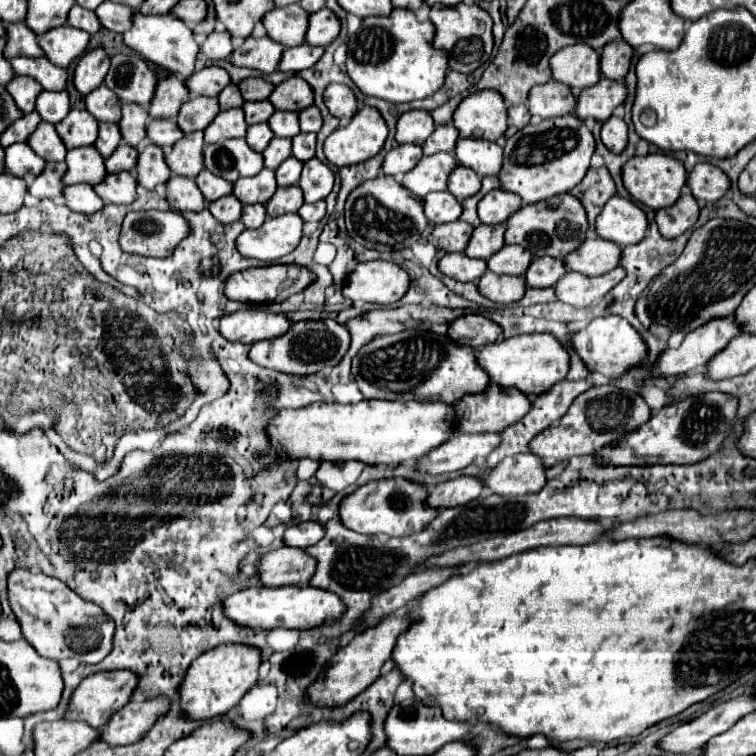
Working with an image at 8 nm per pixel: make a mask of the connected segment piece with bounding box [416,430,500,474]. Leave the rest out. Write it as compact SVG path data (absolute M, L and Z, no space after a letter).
M456 430L448 442L432 450L424 460L418 460L416 466L420 472L444 474L462 470L474 462L478 456L488 456L494 446L498 446L500 434L462 434Z

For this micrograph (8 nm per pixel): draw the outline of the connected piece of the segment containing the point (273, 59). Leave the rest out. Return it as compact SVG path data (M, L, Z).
M268 36L262 38L246 38L246 42L234 50L232 62L236 66L246 66L246 68L256 68L264 74L272 74L278 70L278 62L282 60L284 46L274 42Z

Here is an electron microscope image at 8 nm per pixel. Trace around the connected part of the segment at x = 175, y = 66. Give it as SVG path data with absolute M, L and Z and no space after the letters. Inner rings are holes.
M136 14L134 26L122 38L132 50L142 54L146 60L150 60L174 74L180 74L182 80L188 80L194 74L198 44L194 40L194 32L178 16L174 16L174 14L164 14L164 16Z

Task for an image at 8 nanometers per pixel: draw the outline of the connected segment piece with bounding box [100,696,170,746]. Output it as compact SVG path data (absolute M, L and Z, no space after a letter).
M158 696L148 698L144 702L128 702L122 710L118 710L106 728L102 730L104 742L110 746L124 746L142 740L156 720L164 718L170 710L170 698Z

